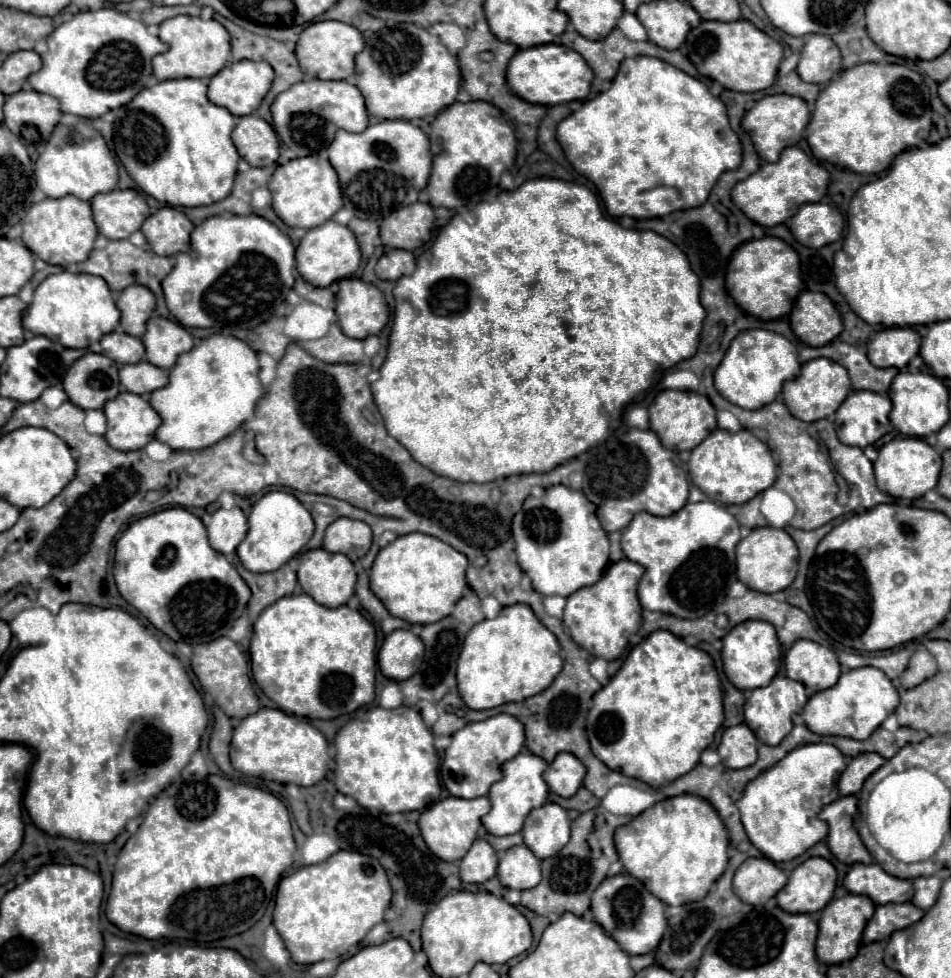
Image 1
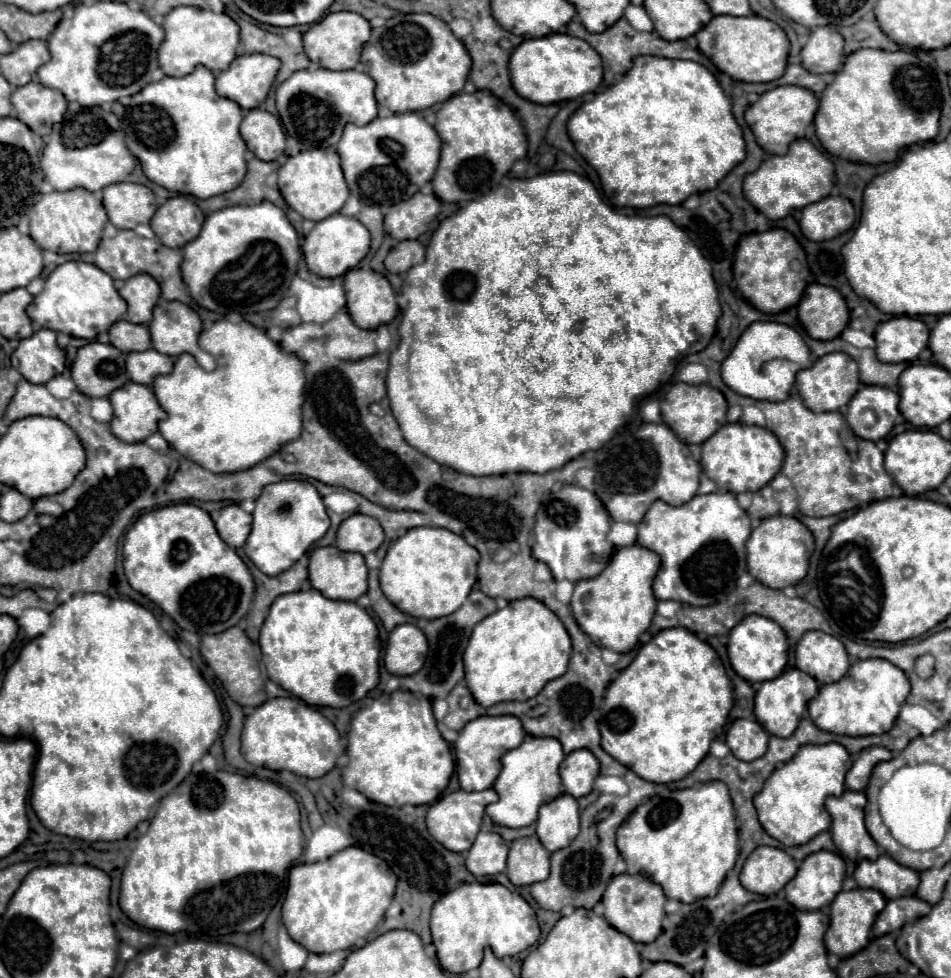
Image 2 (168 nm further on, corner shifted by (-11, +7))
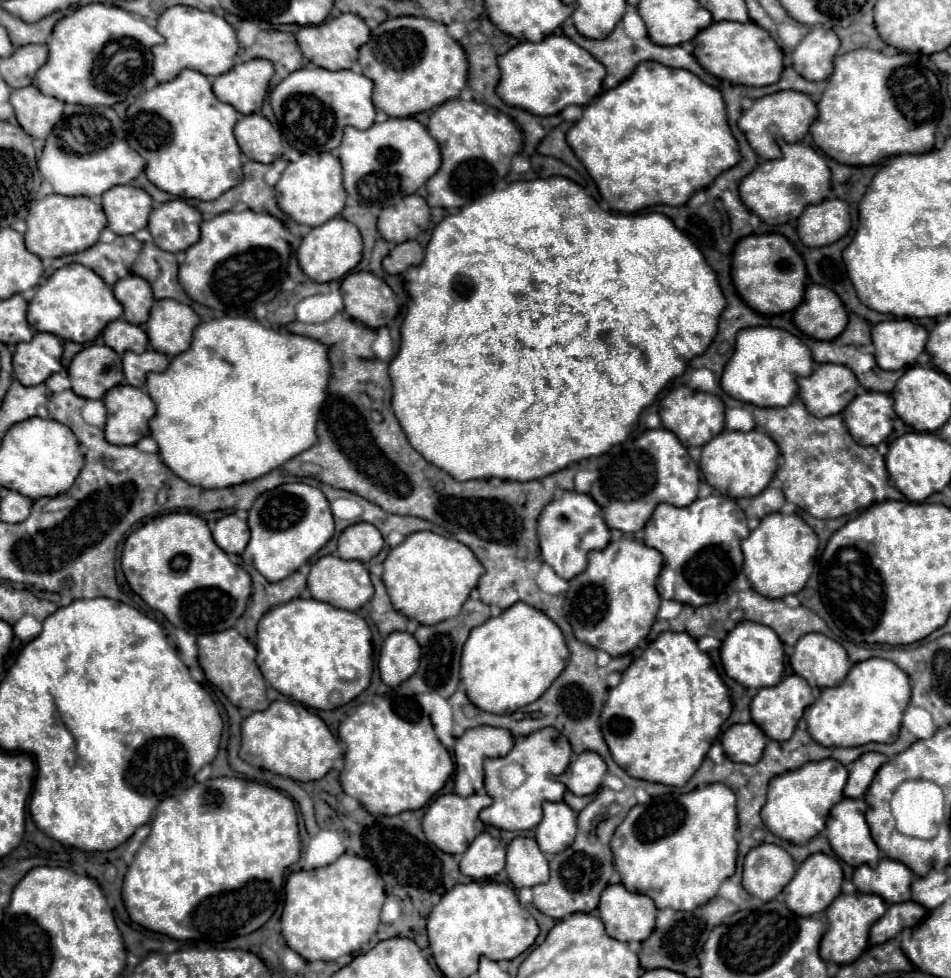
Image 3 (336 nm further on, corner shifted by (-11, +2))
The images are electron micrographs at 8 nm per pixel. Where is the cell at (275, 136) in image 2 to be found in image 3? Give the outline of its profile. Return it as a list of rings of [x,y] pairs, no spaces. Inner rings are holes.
[[[262,113],[242,117],[234,127],[234,135],[242,153],[252,161],[268,165],[282,155],[281,132]]]

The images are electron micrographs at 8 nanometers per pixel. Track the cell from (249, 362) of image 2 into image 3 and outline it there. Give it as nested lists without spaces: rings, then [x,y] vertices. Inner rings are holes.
[[[222,317],[222,319],[214,319],[210,323],[200,323],[196,327],[196,333],[194,333],[194,339],[192,339],[192,345],[188,351],[176,355],[164,373],[148,373],[146,387],[148,387],[152,401],[156,403],[156,417],[152,417],[152,421],[150,421],[150,435],[156,439],[158,447],[160,447],[160,457],[164,459],[164,463],[180,479],[188,481],[190,485],[200,485],[204,489],[240,485],[240,483],[246,483],[246,481],[252,481],[252,479],[266,475],[268,471],[272,471],[272,469],[280,467],[282,463],[286,463],[288,459],[292,459],[294,455],[316,445],[314,427],[316,427],[316,417],[320,413],[320,405],[324,403],[328,377],[330,377],[330,363],[328,363],[326,345],[322,345],[314,339],[292,335],[292,333],[282,331],[282,329],[266,329],[256,319]]]

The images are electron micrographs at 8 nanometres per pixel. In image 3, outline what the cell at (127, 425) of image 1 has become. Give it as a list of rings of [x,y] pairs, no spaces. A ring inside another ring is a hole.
[[[116,385],[116,389],[110,389],[104,395],[104,403],[108,409],[108,421],[106,421],[106,441],[112,445],[136,445],[142,437],[150,435],[148,421],[156,415],[156,405],[148,397],[146,391],[136,389],[132,385]]]

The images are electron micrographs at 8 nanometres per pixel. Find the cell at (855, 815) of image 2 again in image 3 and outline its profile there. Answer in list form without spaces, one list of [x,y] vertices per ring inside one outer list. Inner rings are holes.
[[[842,799],[830,809],[826,829],[834,853],[852,867],[872,865],[880,861],[880,849],[870,837],[864,813],[868,805],[864,799]]]

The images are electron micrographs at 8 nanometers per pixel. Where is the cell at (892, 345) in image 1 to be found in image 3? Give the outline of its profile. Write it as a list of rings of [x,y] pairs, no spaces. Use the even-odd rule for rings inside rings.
[[[910,319],[882,321],[872,327],[872,343],[880,369],[902,369],[914,365],[924,351],[928,331]]]

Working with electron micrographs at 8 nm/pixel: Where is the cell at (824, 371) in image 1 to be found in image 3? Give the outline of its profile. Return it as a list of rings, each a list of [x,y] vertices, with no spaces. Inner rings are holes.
[[[824,363],[812,375],[796,381],[800,399],[816,417],[838,415],[856,397],[858,379],[846,365]]]

